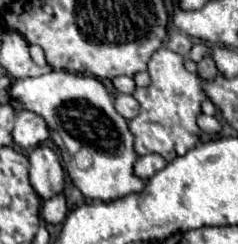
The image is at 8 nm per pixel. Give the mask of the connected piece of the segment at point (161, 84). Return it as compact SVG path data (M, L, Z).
M166 47L154 51L148 61L148 73L150 85L136 87L132 93L140 103L140 113L128 121L128 129L134 135L134 151L138 155L158 153L166 159L166 163L170 163L172 159L186 155L198 145L202 131L196 119L202 113L200 105L208 99L208 95L202 89L200 79L184 69L184 57Z

